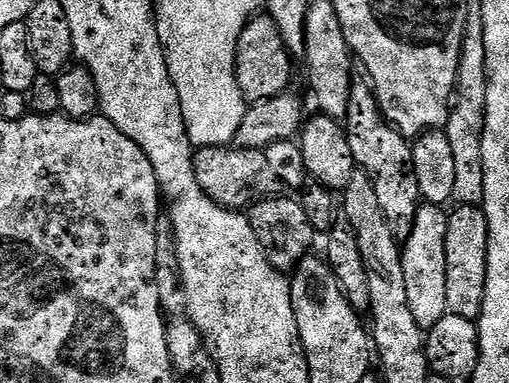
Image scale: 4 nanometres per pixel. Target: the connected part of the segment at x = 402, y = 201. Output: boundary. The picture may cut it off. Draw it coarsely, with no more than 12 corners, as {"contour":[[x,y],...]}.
{"contour":[[356,80],[344,119],[388,229],[412,236],[423,205],[413,145]]}

